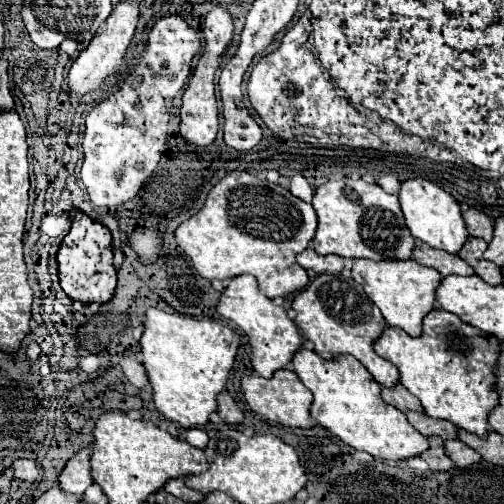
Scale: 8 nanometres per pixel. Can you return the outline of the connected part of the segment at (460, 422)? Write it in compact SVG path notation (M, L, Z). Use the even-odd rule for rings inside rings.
M432 309L422 321L420 337L410 337L398 327L386 327L384 335L380 335L372 347L376 349L380 357L384 357L386 361L398 367L400 385L404 385L414 397L420 399L424 413L436 419L448 419L460 429L466 429L478 437L486 437L486 433L490 431L486 417L490 409L498 403L496 393L492 389L494 367L496 367L496 359L500 353L500 341L496 337L492 337L490 333L482 333L480 329L464 323L454 313L448 313L444 309Z

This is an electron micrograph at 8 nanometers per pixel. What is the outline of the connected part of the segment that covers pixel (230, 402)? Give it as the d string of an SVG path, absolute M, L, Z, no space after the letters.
M226 391L218 393L218 411L216 413L220 415L220 419L224 423L242 423L244 421L242 411L236 407L234 399Z

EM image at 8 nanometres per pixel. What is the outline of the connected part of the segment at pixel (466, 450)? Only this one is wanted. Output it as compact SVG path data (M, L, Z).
M460 439L444 441L444 449L446 449L448 457L450 457L458 467L468 467L468 465L480 461L480 455L478 455L474 449L470 449L468 445L464 445Z

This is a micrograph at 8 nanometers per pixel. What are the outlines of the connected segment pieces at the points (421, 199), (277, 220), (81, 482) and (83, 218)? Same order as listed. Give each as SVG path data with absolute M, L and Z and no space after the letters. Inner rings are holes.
M414 177L414 179L402 181L398 197L400 197L400 209L406 219L406 227L410 229L412 237L426 241L428 245L432 245L436 249L444 249L448 253L460 251L460 247L464 245L464 241L468 237L468 231L462 221L460 205L454 201L452 195L448 195L444 189L440 189L436 183L432 183L428 179Z
M242 171L222 177L208 191L200 211L178 225L174 237L204 279L232 279L250 273L256 277L258 289L272 299L286 297L308 285L310 279L294 257L308 247L316 225L310 203L294 197L282 185L260 181Z
M90 447L78 451L72 459L68 459L68 463L64 465L64 469L60 471L60 477L58 477L60 489L64 489L64 493L82 497L86 487L94 483L92 475L90 475L88 459L90 459Z
M80 209L70 211L72 227L58 249L58 277L66 295L82 303L106 303L114 295L116 267L112 263L112 235L108 227L90 219Z

